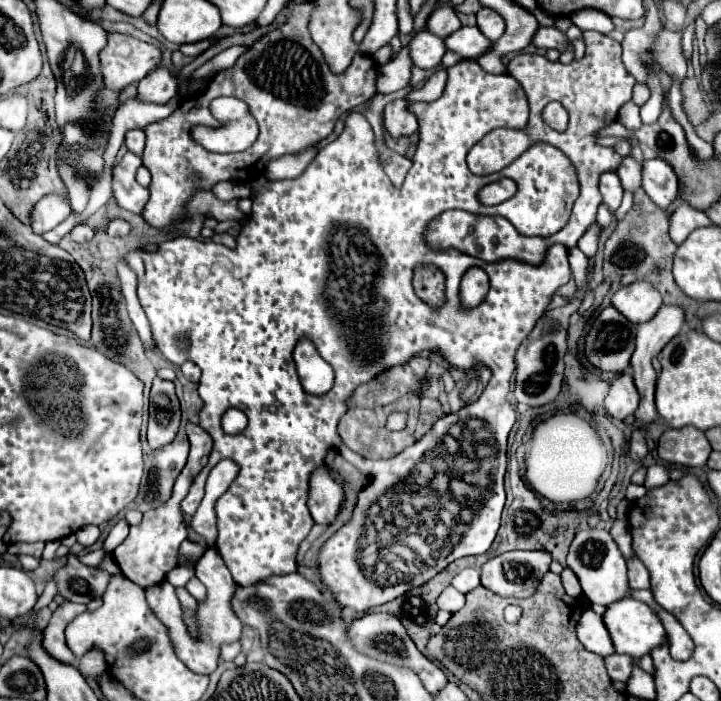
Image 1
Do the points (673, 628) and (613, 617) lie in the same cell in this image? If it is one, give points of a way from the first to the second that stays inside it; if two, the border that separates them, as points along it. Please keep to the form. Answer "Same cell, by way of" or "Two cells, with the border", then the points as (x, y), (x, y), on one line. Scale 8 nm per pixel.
Two cells, with the border (629, 594), (635, 600), (645, 602), (654, 611), (654, 614), (657, 614), (660, 622), (666, 629), (668, 642)

